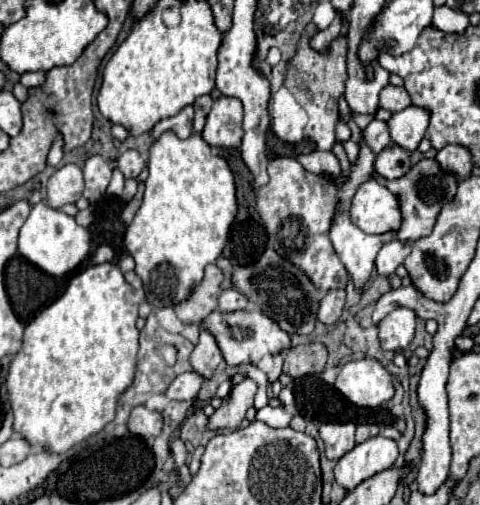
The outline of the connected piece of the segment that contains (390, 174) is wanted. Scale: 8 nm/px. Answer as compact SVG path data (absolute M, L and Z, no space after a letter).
M397 144L383 148L375 158L375 172L387 180L397 180L405 176L409 168L411 168L409 152L405 148L399 148Z

